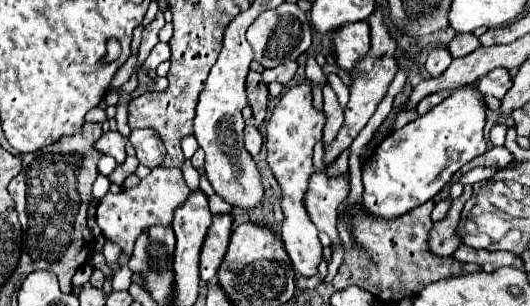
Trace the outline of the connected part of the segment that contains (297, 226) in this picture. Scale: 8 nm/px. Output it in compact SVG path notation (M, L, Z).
M308 82L296 84L280 98L278 106L272 110L270 122L266 126L266 150L268 150L268 166L276 176L276 182L282 190L282 212L284 222L280 228L282 244L292 258L292 264L298 274L314 276L318 270L318 262L322 258L322 244L318 240L318 230L306 210L304 196L308 190L308 180L314 172L312 168L312 150L318 140L322 140L322 130L326 126L326 114L316 110L312 104L312 86Z

